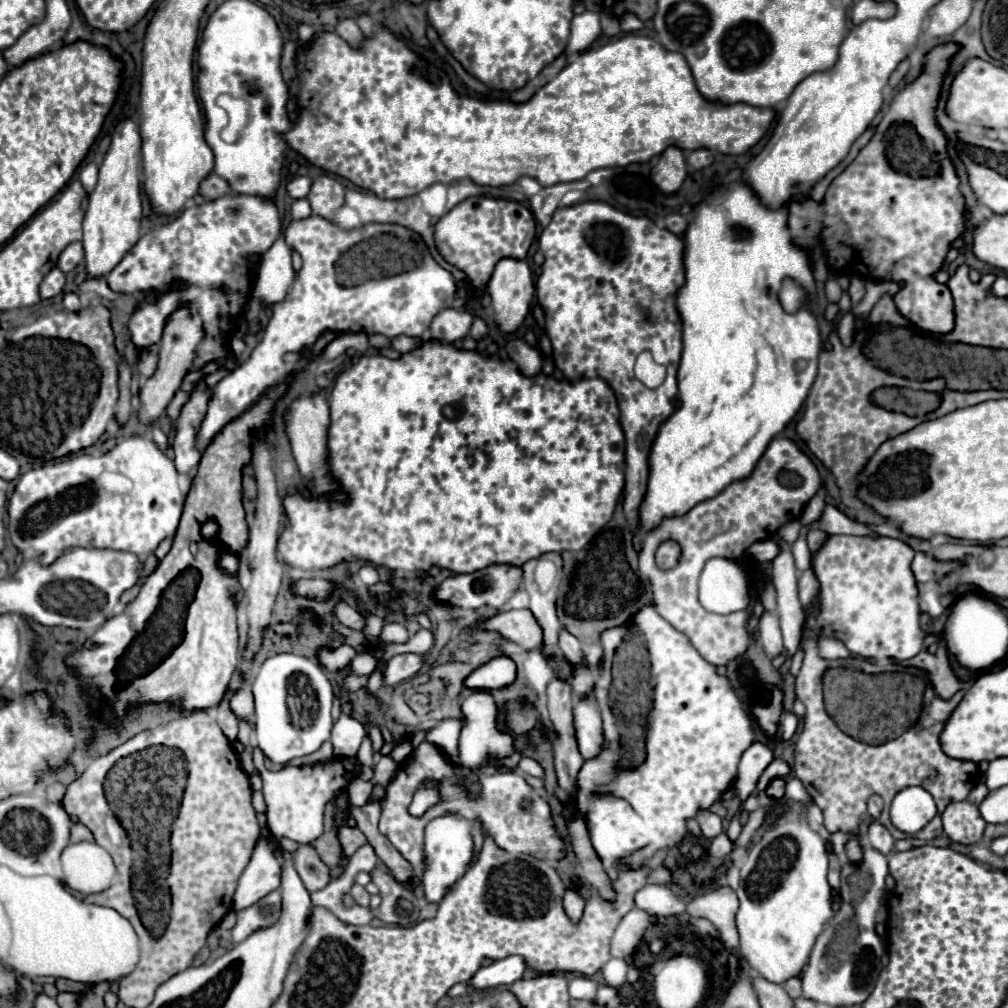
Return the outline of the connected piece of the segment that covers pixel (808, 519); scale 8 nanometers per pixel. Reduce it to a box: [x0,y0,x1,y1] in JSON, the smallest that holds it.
[800,487,826,524]

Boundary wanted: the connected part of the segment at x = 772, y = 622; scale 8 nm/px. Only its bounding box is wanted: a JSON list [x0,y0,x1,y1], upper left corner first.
[758,610,784,656]

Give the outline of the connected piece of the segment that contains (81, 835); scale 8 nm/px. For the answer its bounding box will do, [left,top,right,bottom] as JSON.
[70,822,94,842]

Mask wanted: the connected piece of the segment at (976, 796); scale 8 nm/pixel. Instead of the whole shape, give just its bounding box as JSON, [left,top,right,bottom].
[968,784,988,806]

